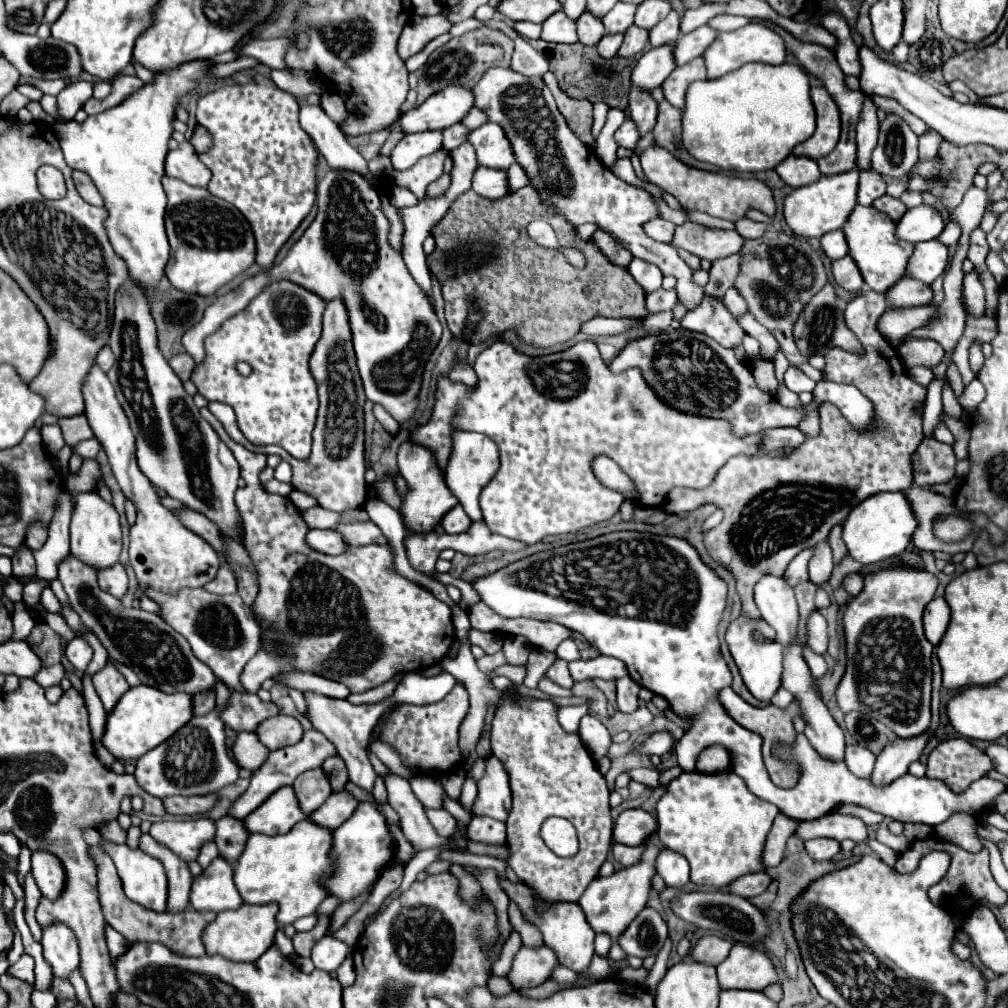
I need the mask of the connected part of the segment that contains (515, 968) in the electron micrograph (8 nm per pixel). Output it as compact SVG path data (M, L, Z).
M546 944L538 948L522 946L514 956L512 968L506 974L506 978L514 990L534 988L546 982L552 976L556 966L558 966L556 952Z

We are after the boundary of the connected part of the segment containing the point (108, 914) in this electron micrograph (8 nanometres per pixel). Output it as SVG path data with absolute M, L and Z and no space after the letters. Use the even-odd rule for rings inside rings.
M90 848L94 860L100 864L100 904L104 908L104 918L112 928L116 928L122 936L126 936L130 942L136 940L148 940L148 942L164 942L168 948L174 948L174 952L186 954L186 956L204 956L204 942L202 932L204 928L216 918L216 912L196 912L194 908L186 908L184 912L152 912L136 902L132 902L124 890L122 880L116 872L116 866L112 864L110 856L104 856L100 848Z

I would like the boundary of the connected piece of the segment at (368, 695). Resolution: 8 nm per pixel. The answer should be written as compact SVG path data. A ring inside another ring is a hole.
M396 674L394 678L390 678L388 682L384 682L382 686L376 686L368 692L362 692L362 694L350 694L348 696L348 702L352 704L376 704L376 702L382 702L386 698L390 698L396 690L396 686L400 684L400 680L404 678L404 674Z

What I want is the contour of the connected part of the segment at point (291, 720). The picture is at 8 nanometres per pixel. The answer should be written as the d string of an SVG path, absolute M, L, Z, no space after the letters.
M278 714L272 720L266 720L264 724L260 724L256 734L264 746L268 746L270 750L276 750L282 746L296 744L302 738L304 730L294 716Z

